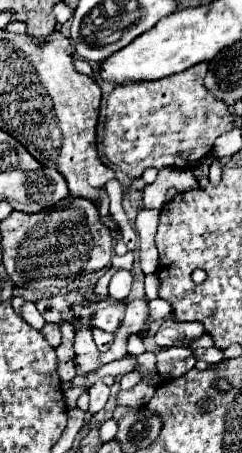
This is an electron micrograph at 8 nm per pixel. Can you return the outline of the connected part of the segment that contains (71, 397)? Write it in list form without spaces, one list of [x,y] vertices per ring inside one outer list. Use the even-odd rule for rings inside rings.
[[[89,385],[67,389],[67,391],[65,391],[65,403],[67,403],[71,409],[75,409],[75,407],[77,407],[77,399],[79,399],[79,395],[83,395],[85,391],[89,391]]]

